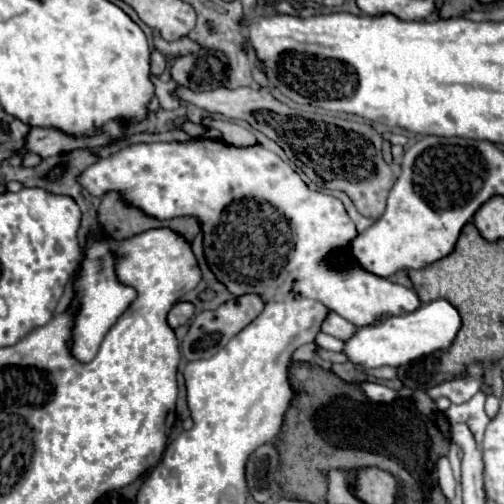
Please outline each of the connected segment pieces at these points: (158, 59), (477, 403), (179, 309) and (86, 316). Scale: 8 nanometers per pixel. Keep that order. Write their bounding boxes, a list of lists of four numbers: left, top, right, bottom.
[[150,51,166,75],[448,391,488,443],[168,303,194,329],[72,233,132,363]]

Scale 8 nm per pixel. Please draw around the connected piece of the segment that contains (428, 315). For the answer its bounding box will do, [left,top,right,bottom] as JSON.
[342,299,460,369]

